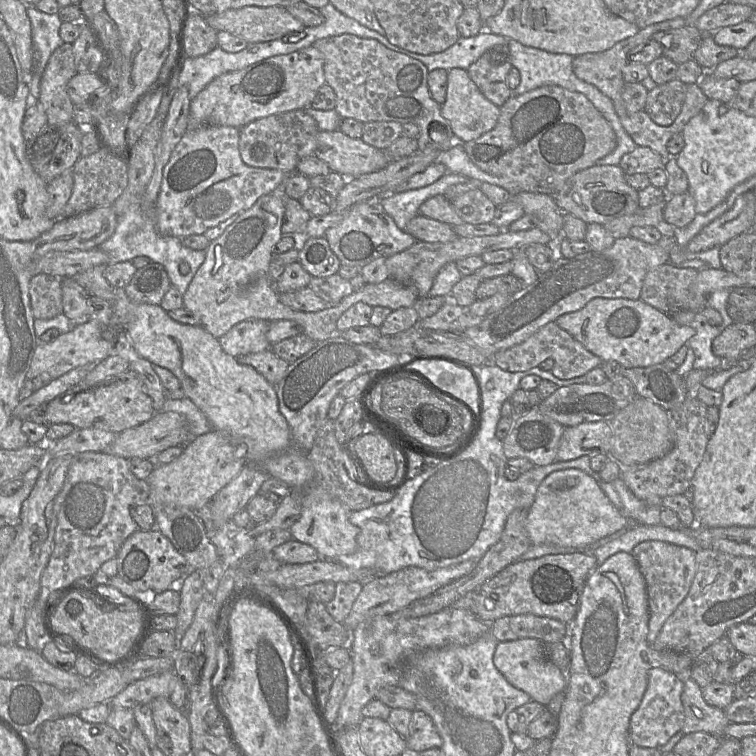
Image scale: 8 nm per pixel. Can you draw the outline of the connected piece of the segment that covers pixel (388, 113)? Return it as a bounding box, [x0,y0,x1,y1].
[312,34,456,152]

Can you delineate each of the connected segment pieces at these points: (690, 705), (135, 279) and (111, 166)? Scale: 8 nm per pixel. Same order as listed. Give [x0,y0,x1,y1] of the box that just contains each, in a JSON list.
[[680,677,730,738],[123,262,171,305],[59,149,128,219]]

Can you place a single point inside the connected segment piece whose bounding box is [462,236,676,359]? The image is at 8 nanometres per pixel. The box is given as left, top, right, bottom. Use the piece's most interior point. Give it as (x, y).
(616, 272)

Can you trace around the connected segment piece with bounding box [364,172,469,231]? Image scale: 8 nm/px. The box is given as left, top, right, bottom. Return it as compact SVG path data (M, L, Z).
M446 172L437 181L425 187L391 193L364 202L382 207L393 218L397 227L406 231L408 223L419 214L419 207L424 201L436 195L443 195L448 187L465 183L468 179L469 177L462 174Z

